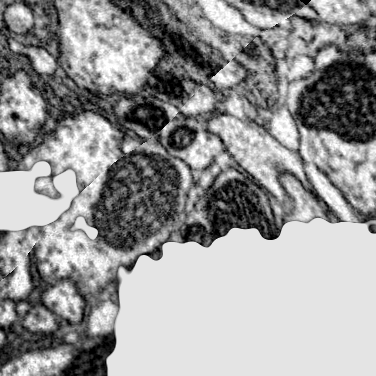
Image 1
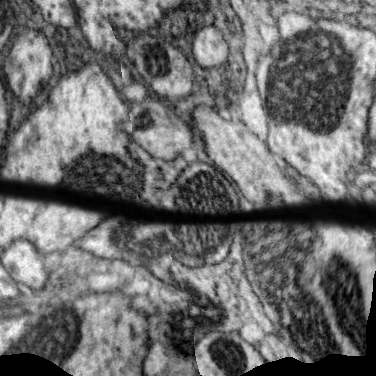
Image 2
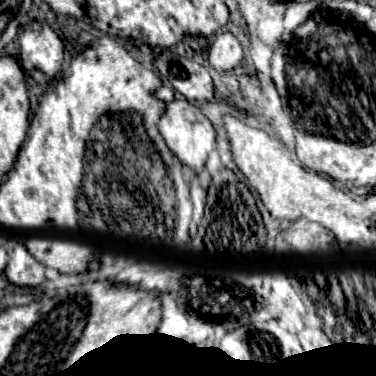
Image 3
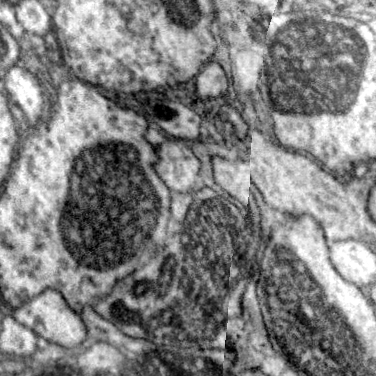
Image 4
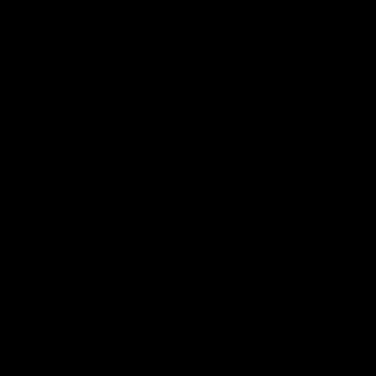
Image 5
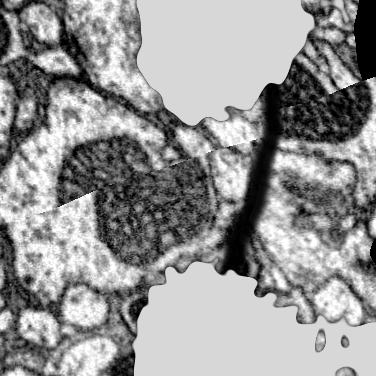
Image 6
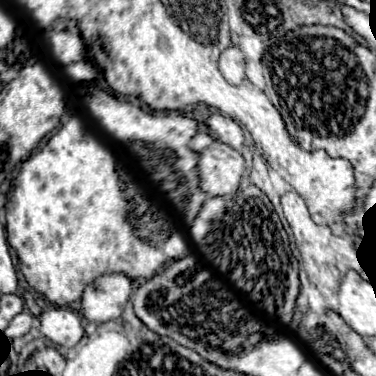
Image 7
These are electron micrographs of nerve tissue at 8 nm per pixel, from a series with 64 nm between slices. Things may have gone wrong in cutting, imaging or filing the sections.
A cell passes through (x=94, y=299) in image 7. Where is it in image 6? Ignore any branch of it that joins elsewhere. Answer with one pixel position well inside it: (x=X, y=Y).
(x=81, y=307)

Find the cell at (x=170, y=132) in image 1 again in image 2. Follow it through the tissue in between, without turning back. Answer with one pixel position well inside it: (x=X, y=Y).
(x=151, y=124)

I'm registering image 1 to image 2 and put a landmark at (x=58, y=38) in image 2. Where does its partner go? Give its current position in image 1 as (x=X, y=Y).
(x=45, y=87)

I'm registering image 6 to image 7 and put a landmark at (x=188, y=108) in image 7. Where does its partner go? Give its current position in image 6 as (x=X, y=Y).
(x=165, y=118)

